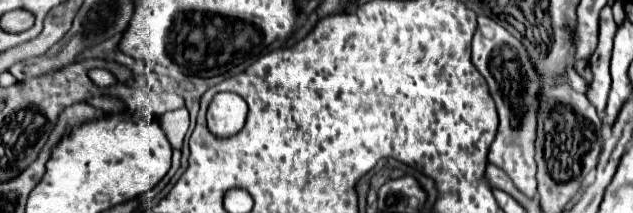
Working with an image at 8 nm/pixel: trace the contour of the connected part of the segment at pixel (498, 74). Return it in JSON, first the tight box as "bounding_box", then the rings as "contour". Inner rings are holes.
{"bounding_box":[471,16,541,196],"contour":[[[487,16],[477,18],[477,32],[473,36],[471,46],[471,62],[481,72],[481,76],[487,80],[491,96],[497,104],[499,112],[499,132],[489,148],[487,160],[499,168],[503,168],[509,178],[515,182],[515,186],[525,192],[527,196],[537,194],[537,180],[535,180],[535,128],[537,128],[537,92],[541,88],[541,82],[527,58],[523,54],[525,48],[521,42],[517,42],[503,26],[495,24]]]}

